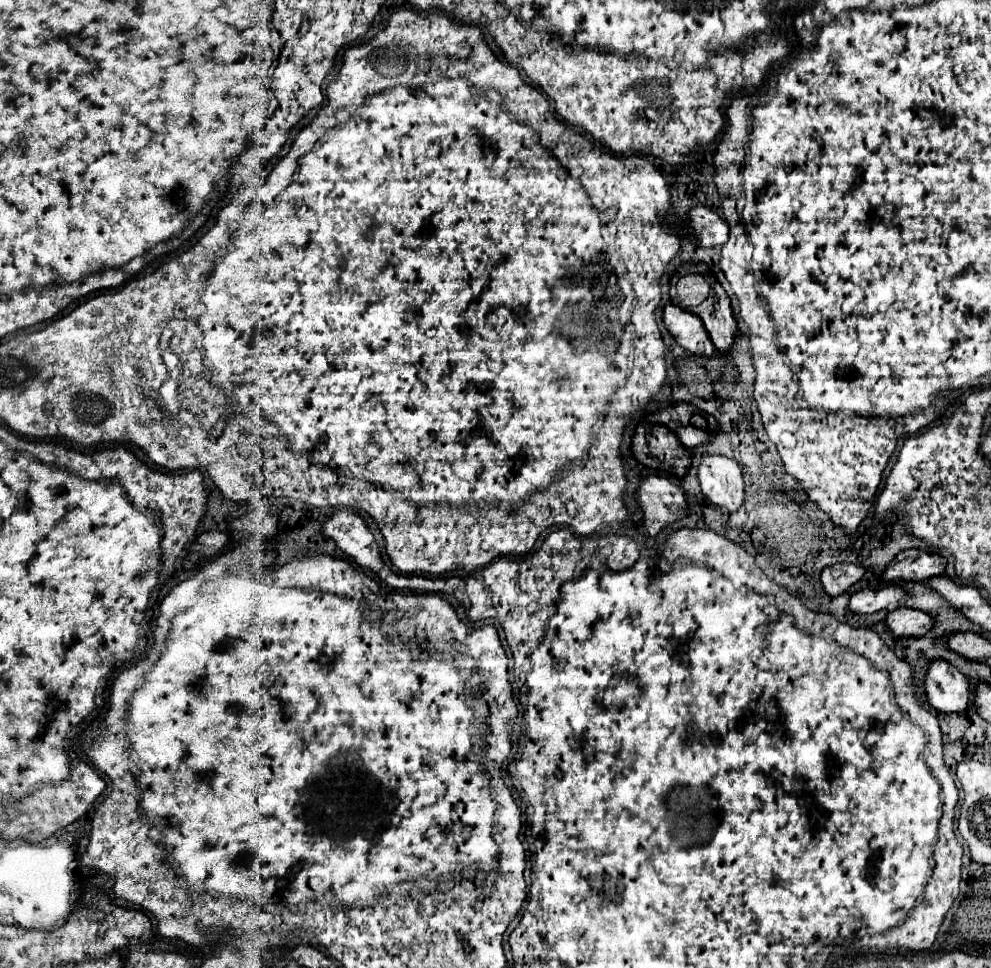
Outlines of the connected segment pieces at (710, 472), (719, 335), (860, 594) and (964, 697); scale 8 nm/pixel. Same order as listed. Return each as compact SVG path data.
M708 455L698 467L702 493L716 505L736 511L744 503L744 479L740 465L722 455Z
M720 289L720 297L714 299L714 295L710 295L706 299L706 303L700 303L698 309L694 309L694 313L704 321L712 343L724 351L724 347L732 345L732 339L736 339L738 335L738 327L736 321L730 313L730 299L726 295L724 289Z
M896 583L878 587L878 589L860 589L860 591L852 593L852 597L850 597L850 611L860 613L860 615L876 613L880 609L894 611L898 605L904 603L906 597L908 597L908 591Z
M932 659L924 677L928 703L940 713L960 713L968 705L968 679L944 659Z

